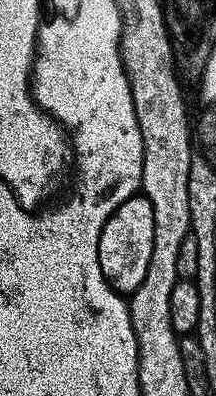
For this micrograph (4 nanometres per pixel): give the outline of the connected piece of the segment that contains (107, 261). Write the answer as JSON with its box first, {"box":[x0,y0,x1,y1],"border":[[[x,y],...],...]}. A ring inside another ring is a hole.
{"box":[98,195,153,295],"border":[[[144,195],[124,199],[124,203],[112,211],[108,223],[104,223],[98,244],[100,271],[115,293],[129,295],[136,291],[136,287],[140,287],[144,271],[148,271],[148,259],[152,259],[153,234],[152,203]]]}

